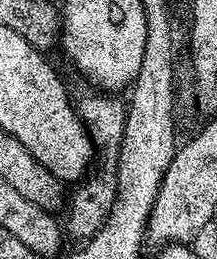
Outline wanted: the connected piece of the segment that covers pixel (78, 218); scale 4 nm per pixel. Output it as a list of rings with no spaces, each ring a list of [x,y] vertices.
[[[88,89],[81,96],[76,96],[77,116],[85,122],[87,133],[95,148],[95,166],[72,188],[73,196],[68,196],[67,210],[64,212],[63,227],[73,239],[84,241],[90,239],[105,224],[107,213],[117,199],[117,158],[123,145],[125,129],[125,112],[127,103],[124,98],[116,99],[113,93],[101,89]]]

